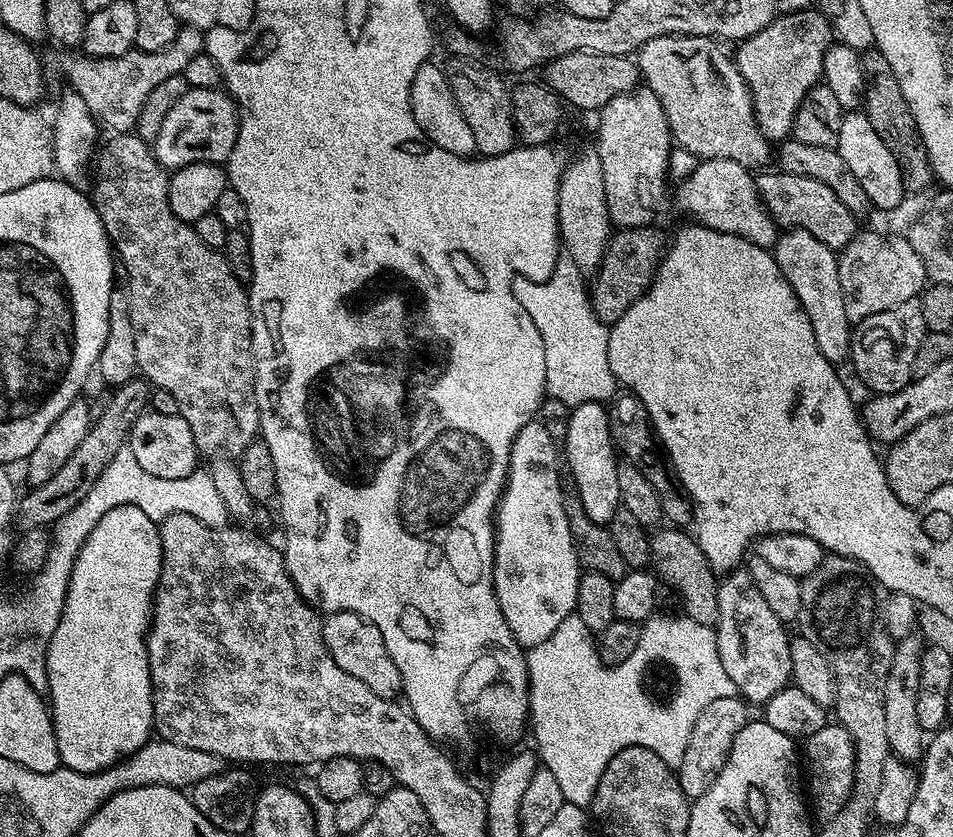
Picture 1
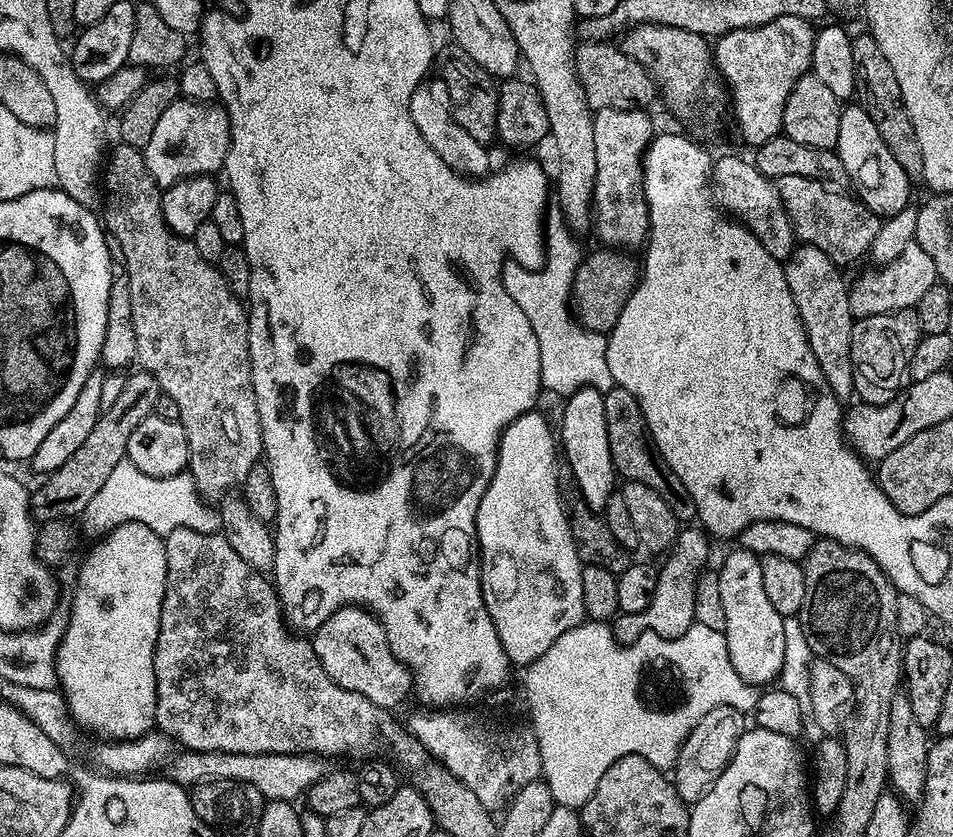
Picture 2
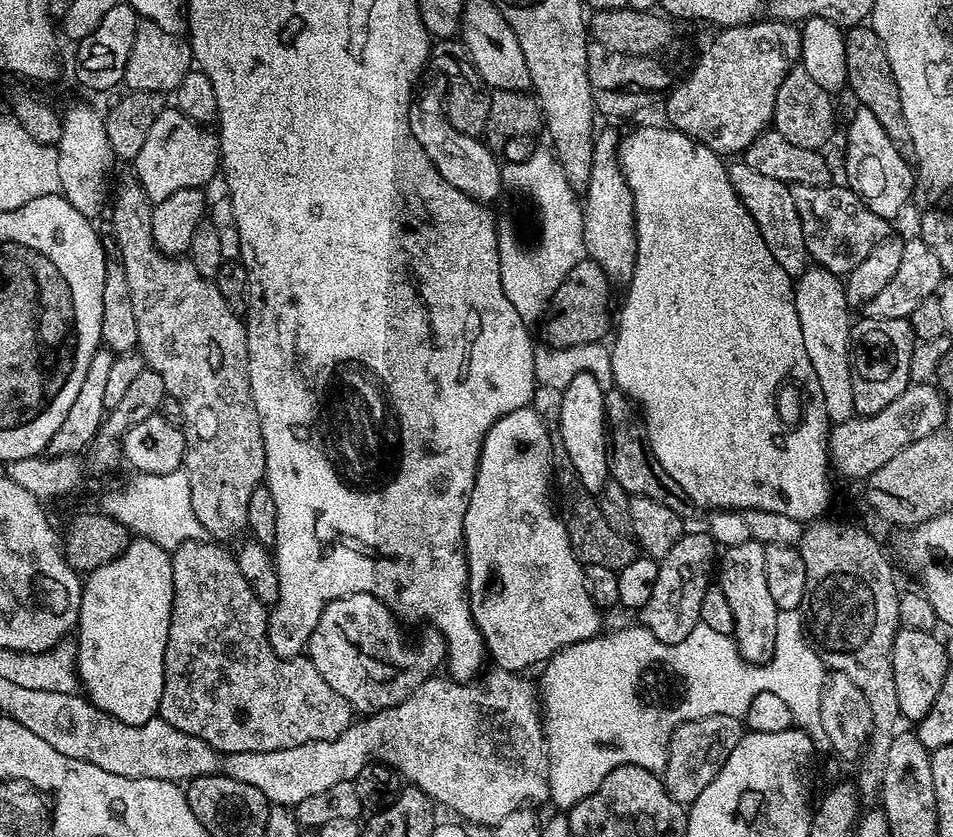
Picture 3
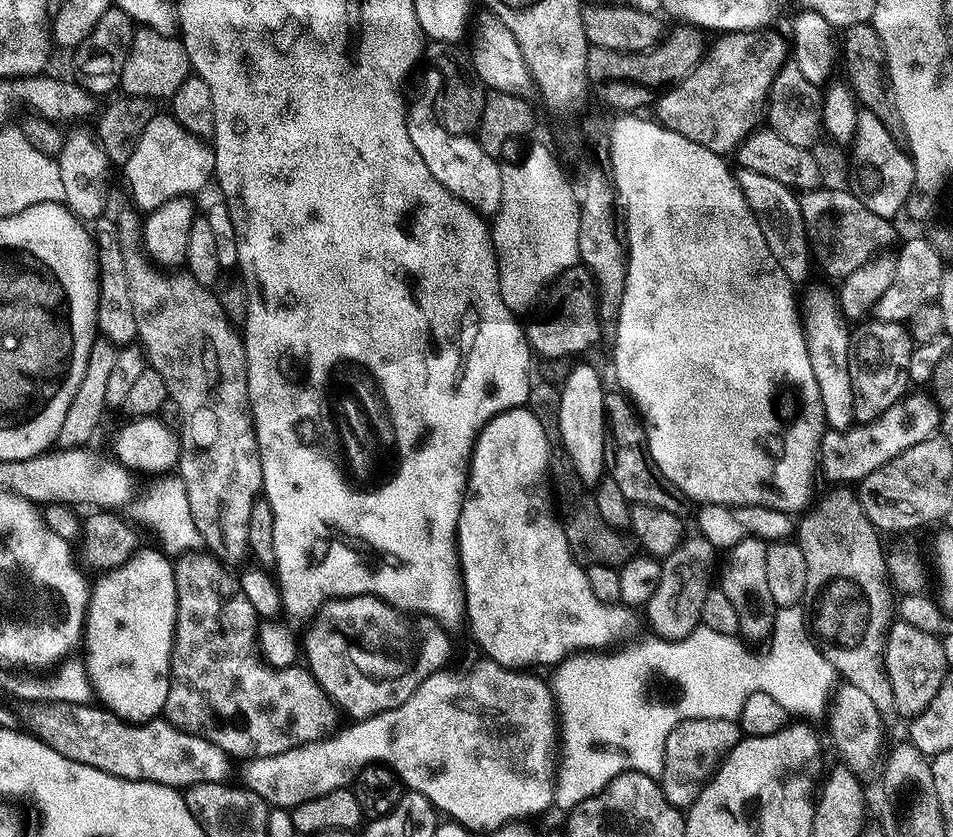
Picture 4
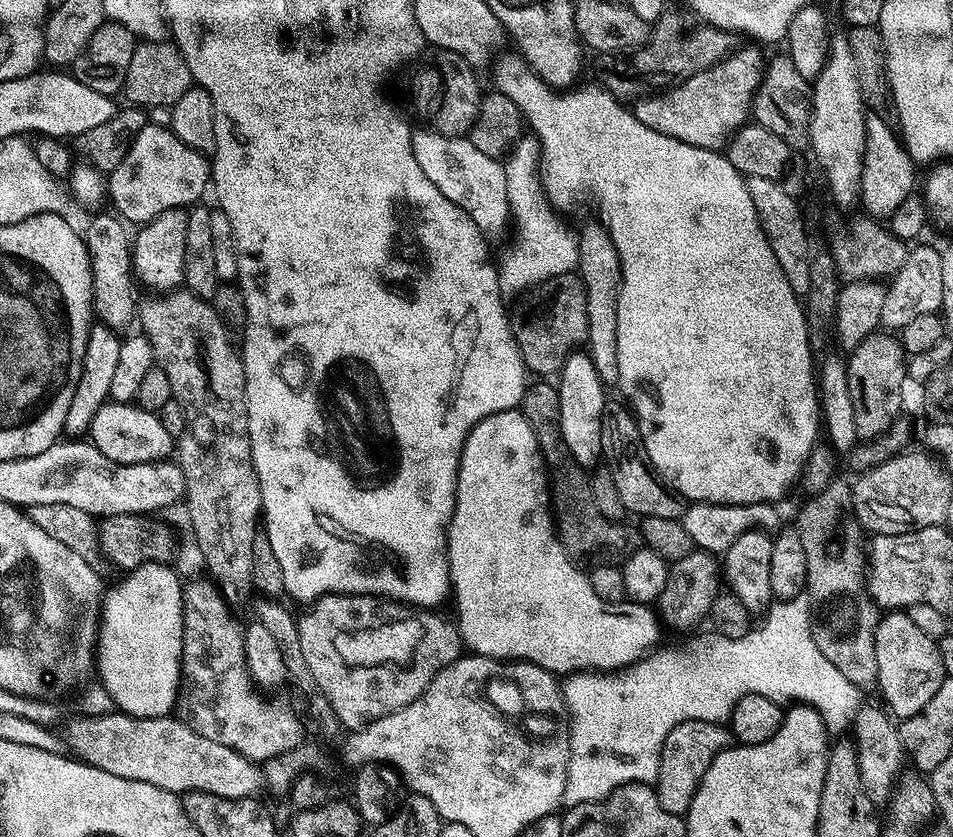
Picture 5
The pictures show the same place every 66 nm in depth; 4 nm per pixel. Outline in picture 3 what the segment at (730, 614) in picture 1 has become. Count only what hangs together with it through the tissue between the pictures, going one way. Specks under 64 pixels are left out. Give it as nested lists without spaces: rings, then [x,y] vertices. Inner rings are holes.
[[[751,540],[742,542],[742,546],[724,548],[718,560],[718,576],[719,572],[718,586],[722,594],[726,594],[726,602],[730,602],[730,610],[734,613],[734,639],[740,657],[749,664],[767,664],[776,650],[778,618],[781,612],[774,606],[774,597],[770,595],[766,583],[764,545]]]

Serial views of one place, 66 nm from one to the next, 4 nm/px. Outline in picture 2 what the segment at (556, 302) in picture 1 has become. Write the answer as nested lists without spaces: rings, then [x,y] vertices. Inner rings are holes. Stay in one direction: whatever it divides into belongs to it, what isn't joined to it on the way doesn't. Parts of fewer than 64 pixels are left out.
[[[549,207],[544,222],[544,263],[535,268],[509,259],[502,270],[502,286],[506,286],[506,294],[510,294],[510,298],[518,302],[522,314],[530,318],[534,338],[538,338],[541,385],[565,398],[574,395],[579,388],[596,388],[605,393],[614,386],[606,362],[608,336],[583,328],[570,307],[572,283],[582,259],[580,244],[576,240],[579,240],[577,233],[565,222],[564,213],[559,207]]]

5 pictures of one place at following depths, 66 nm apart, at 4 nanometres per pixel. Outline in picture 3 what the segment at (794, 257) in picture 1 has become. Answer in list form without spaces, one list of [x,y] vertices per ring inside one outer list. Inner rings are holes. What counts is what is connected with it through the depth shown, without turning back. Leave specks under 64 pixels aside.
[[[809,266],[794,284],[798,322],[802,326],[802,343],[806,345],[806,355],[810,358],[810,366],[814,366],[814,374],[818,374],[818,386],[822,386],[822,400],[826,402],[828,419],[833,425],[844,423],[857,415],[852,389],[852,354],[850,351],[854,320],[853,317],[848,317],[850,305],[844,293],[844,285],[845,281],[841,277],[819,266]]]

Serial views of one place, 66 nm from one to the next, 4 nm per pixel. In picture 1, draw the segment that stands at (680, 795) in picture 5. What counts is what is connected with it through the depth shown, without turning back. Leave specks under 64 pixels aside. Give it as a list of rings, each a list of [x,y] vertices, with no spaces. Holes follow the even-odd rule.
[[[739,695],[714,698],[702,714],[698,714],[698,722],[694,722],[694,730],[690,730],[690,742],[686,742],[686,754],[682,754],[682,762],[678,769],[680,785],[689,801],[702,798],[710,786],[722,774],[722,766],[726,766],[726,758],[730,758],[730,750],[734,746],[734,738],[750,722],[749,705]]]

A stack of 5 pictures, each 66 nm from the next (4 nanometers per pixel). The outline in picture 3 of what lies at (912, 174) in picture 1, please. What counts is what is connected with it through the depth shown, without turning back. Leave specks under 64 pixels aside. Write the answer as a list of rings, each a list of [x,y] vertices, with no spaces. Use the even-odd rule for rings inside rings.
[[[867,23],[856,24],[844,34],[846,42],[846,74],[847,87],[856,95],[856,104],[870,110],[882,130],[886,130],[890,142],[894,142],[894,150],[902,154],[909,162],[915,161],[914,138],[910,138],[910,126],[906,126],[906,114],[902,114],[902,98],[898,94],[898,86],[894,82],[894,74],[890,70],[890,58],[886,58],[886,46],[882,38]]]

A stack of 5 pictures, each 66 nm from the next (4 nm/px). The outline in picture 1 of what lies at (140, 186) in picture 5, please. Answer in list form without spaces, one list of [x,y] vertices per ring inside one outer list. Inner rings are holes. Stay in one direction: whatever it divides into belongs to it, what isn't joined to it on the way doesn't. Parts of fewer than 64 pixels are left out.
[[[189,87],[188,92],[178,98],[178,103],[162,121],[162,130],[158,130],[154,141],[156,161],[165,170],[175,170],[194,162],[227,165],[239,129],[240,114],[236,101],[227,91],[219,87]]]

